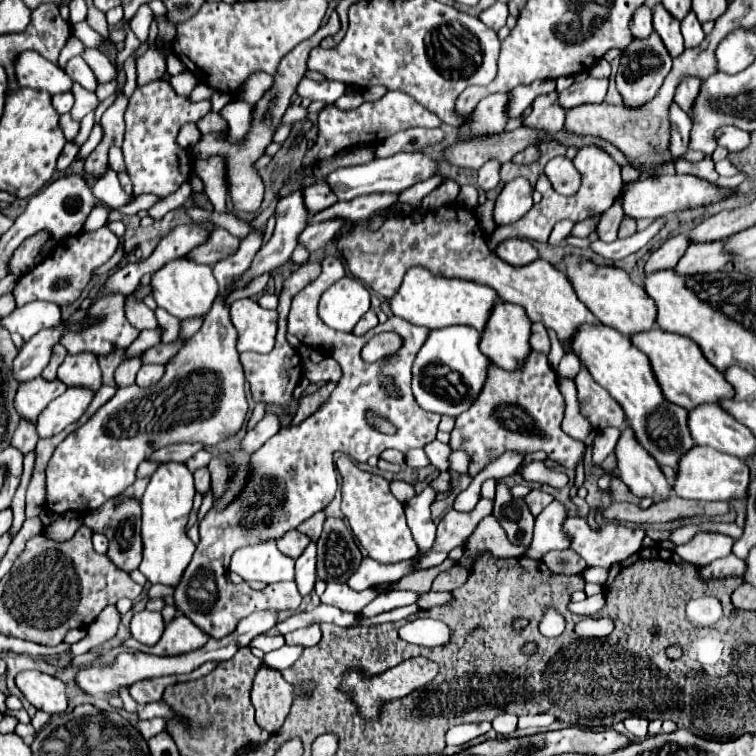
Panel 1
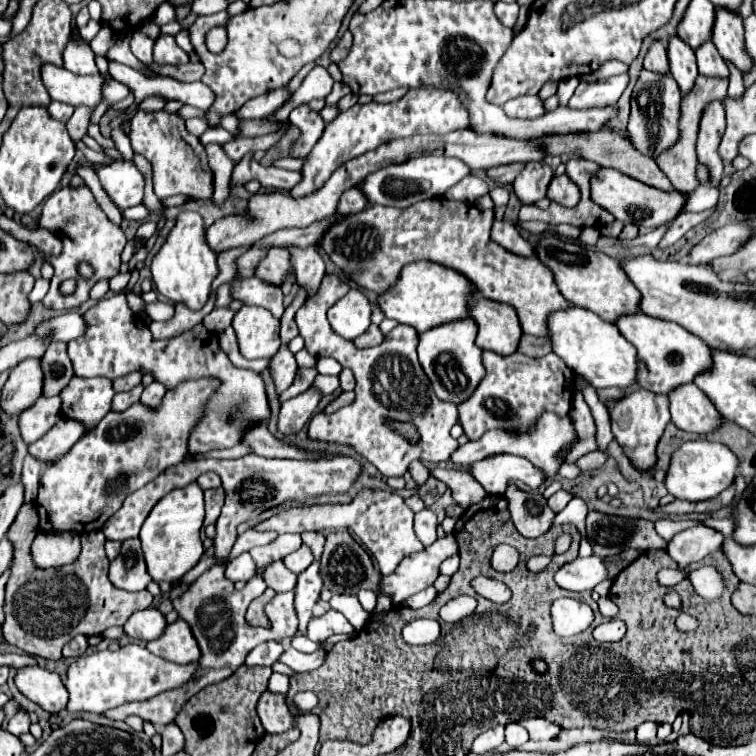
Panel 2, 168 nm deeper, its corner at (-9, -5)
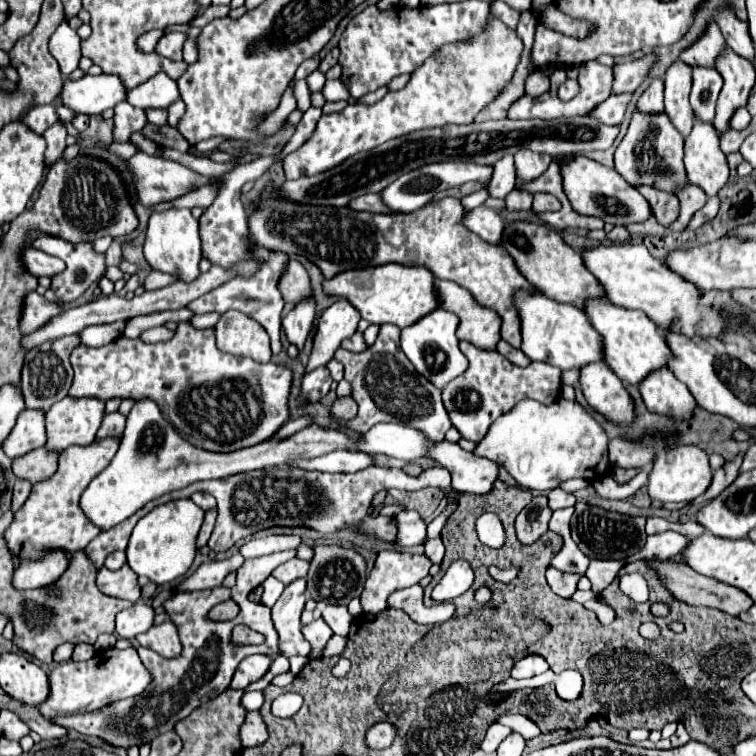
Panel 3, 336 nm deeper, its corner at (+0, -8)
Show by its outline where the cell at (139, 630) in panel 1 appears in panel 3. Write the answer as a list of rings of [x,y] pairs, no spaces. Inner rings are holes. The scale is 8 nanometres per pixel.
[[[137,601],[133,607],[123,609],[117,615],[115,633],[123,639],[135,639],[139,633],[145,633],[153,625],[153,609],[145,601]]]

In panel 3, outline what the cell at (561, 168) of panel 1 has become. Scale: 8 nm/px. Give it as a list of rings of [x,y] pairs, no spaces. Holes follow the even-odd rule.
[[[535,193],[535,201],[533,201],[533,211],[535,213],[545,213],[545,211],[559,211],[561,203],[557,201],[557,197],[549,195],[549,193]]]

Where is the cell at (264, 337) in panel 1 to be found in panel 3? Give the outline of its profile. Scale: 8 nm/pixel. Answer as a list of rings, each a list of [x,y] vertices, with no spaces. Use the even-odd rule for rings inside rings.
[[[227,311],[215,325],[217,347],[223,353],[251,357],[259,363],[269,363],[273,353],[267,331],[251,317],[239,311]]]

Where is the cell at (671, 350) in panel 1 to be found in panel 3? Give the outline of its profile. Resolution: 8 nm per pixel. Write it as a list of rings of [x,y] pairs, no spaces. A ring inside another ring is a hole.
[[[599,297],[587,299],[583,303],[583,311],[587,313],[595,331],[599,331],[599,335],[603,337],[603,361],[625,385],[637,385],[651,371],[667,367],[667,359],[671,359],[671,351],[665,343],[663,333],[643,311],[623,309]]]

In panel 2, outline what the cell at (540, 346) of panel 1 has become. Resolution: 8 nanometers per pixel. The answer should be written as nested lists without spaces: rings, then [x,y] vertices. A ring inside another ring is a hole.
[[[524,334],[522,340],[520,340],[520,348],[518,348],[522,354],[528,354],[532,358],[540,358],[540,356],[546,356],[552,352],[552,342],[544,336],[544,338],[538,338],[538,336],[528,336]]]

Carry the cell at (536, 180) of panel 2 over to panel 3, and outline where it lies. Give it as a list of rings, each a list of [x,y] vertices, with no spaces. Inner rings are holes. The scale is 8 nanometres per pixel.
[[[519,151],[515,153],[515,167],[517,167],[517,177],[523,181],[533,181],[535,177],[543,175],[551,163],[551,155],[539,155],[535,151]]]

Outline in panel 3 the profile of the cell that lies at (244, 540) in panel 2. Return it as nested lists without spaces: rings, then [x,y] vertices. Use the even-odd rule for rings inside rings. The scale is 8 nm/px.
[[[269,535],[269,537],[253,537],[241,547],[241,555],[247,557],[259,557],[275,551],[285,549],[297,549],[301,545],[301,539],[297,535]]]

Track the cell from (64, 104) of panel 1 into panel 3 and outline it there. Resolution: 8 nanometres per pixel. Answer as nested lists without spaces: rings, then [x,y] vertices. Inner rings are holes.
[[[37,105],[33,109],[29,109],[25,113],[25,117],[21,119],[31,131],[35,131],[37,135],[43,135],[45,129],[49,129],[53,123],[57,123],[57,115],[55,115],[55,105]]]

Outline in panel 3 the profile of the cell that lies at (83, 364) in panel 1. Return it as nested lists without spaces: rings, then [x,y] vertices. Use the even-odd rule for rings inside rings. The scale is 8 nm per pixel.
[[[71,399],[55,403],[45,415],[47,443],[45,449],[63,453],[71,445],[89,445],[95,439],[99,423],[105,415],[101,399]]]

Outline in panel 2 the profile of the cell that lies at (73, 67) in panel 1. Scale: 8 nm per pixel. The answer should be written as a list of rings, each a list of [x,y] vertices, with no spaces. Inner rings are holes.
[[[68,42],[64,50],[64,68],[82,76],[100,74],[100,70],[94,64],[94,52],[90,50],[90,46],[76,46],[76,42]]]

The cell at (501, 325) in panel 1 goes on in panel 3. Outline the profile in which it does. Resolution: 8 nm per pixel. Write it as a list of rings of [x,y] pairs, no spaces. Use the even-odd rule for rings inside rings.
[[[435,279],[439,305],[459,317],[457,337],[475,343],[481,349],[495,349],[501,339],[501,319],[495,311],[479,305],[473,295],[451,281]]]

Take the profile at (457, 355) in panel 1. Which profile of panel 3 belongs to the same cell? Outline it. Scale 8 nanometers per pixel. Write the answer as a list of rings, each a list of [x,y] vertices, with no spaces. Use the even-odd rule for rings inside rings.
[[[437,307],[423,319],[415,321],[411,327],[401,329],[401,349],[409,357],[409,361],[415,365],[415,369],[427,377],[435,387],[443,389],[451,379],[461,375],[467,369],[467,357],[459,349],[459,339],[455,335],[459,325],[459,319],[455,313],[445,311],[443,307]]]

